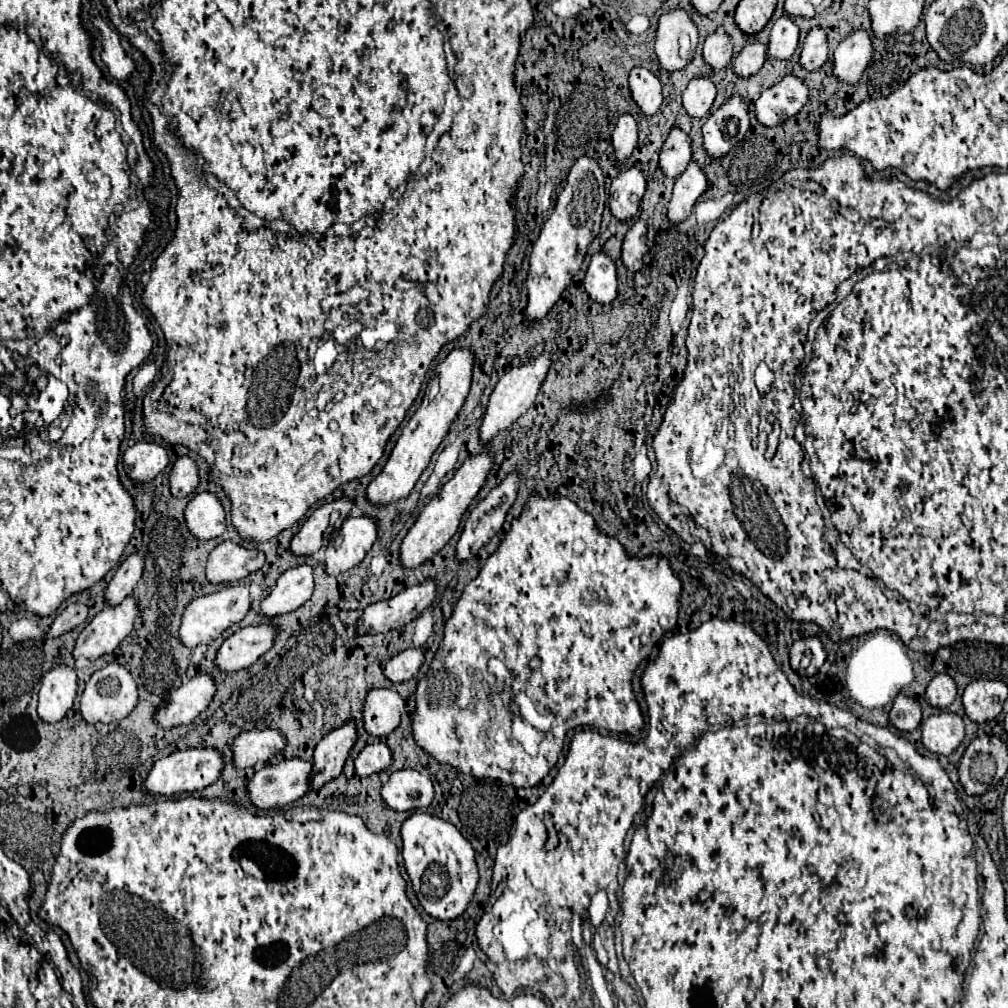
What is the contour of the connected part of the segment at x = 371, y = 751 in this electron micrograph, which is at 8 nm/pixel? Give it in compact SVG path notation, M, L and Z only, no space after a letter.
M374 742L368 744L356 758L356 772L360 776L372 776L378 774L382 770L388 770L392 766L394 758L392 758L392 750L382 744L382 742Z

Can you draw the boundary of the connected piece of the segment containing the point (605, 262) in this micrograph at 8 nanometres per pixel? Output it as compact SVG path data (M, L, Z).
M604 250L596 252L590 260L590 266L584 278L586 292L590 294L592 300L600 304L608 304L616 298L616 286L618 286L618 278L616 278L614 260Z

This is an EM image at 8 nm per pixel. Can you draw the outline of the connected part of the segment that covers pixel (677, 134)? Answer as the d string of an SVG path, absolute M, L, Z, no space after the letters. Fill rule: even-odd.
M672 128L660 152L660 168L664 170L666 176L676 178L678 174L684 172L690 158L692 158L690 134L686 134L682 128Z

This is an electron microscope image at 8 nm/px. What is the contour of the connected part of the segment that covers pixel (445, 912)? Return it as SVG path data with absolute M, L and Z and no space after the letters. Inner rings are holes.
M414 812L402 824L402 856L414 892L430 916L454 920L470 906L478 884L476 854L472 844L452 822L426 812Z

